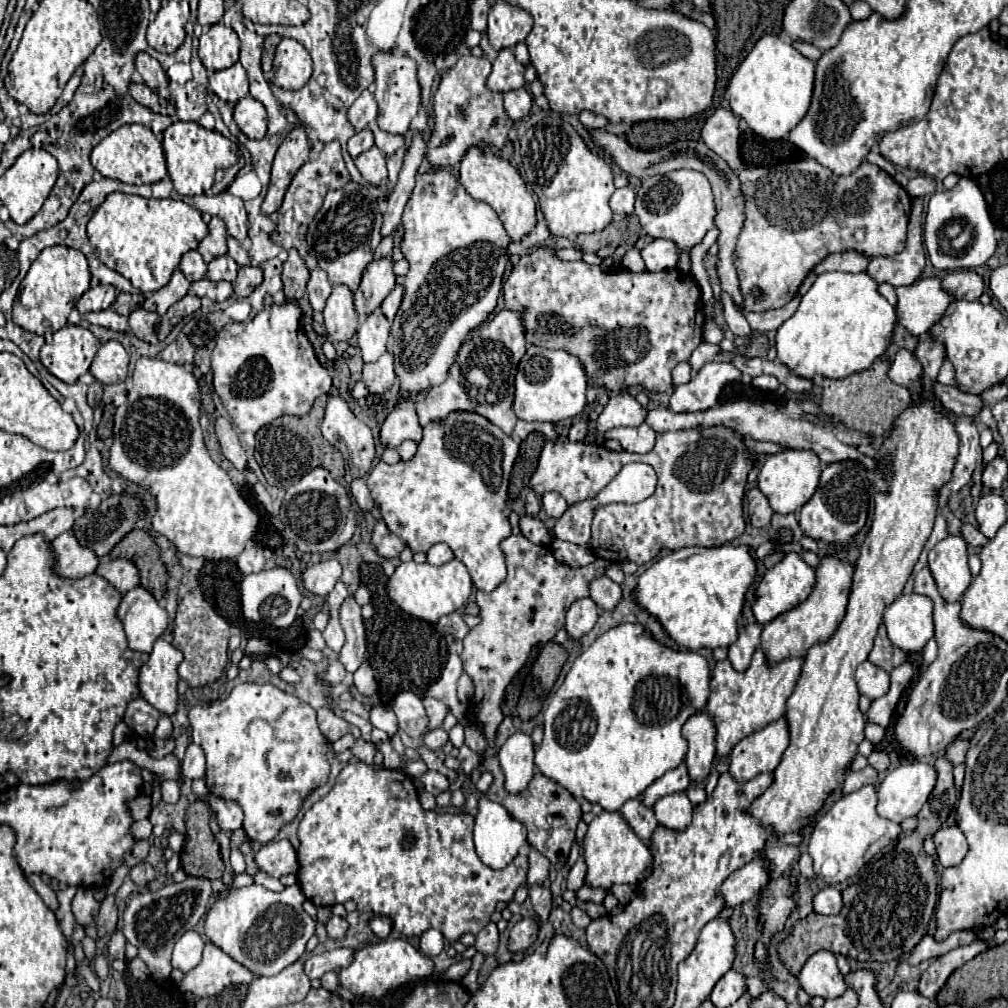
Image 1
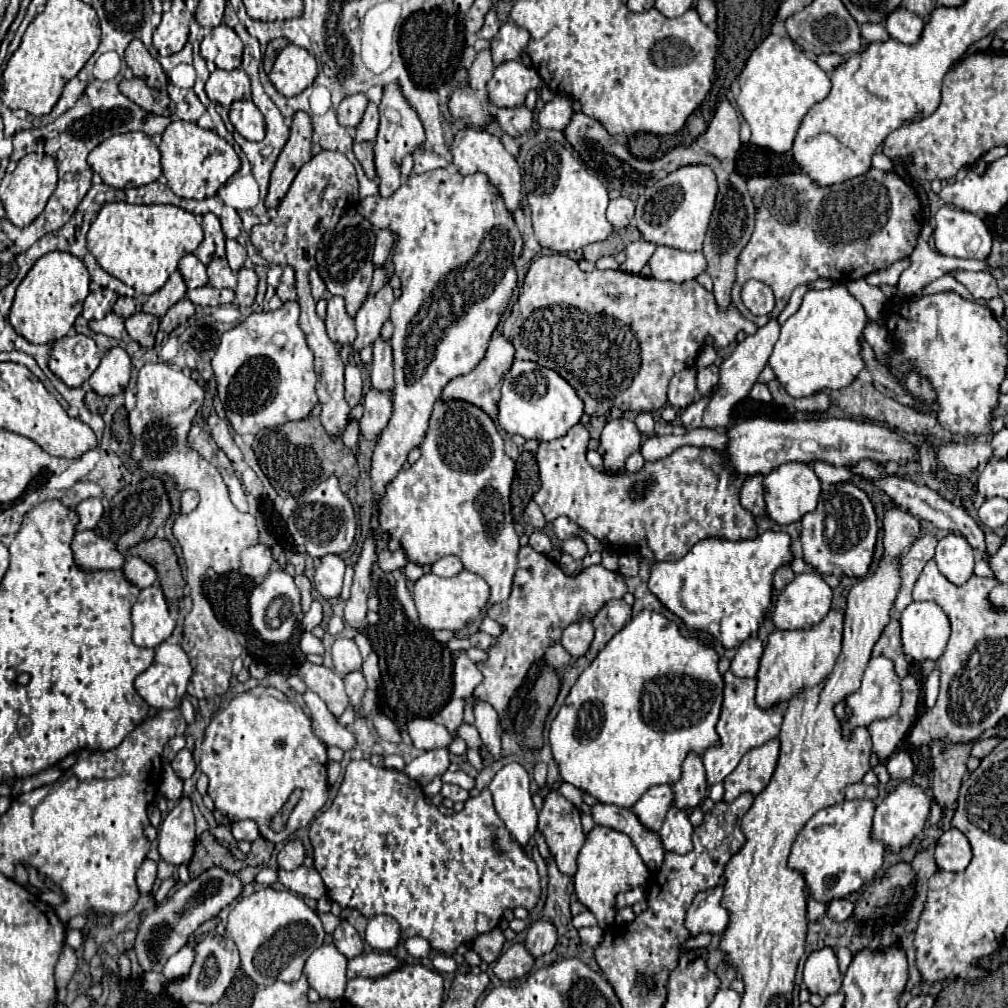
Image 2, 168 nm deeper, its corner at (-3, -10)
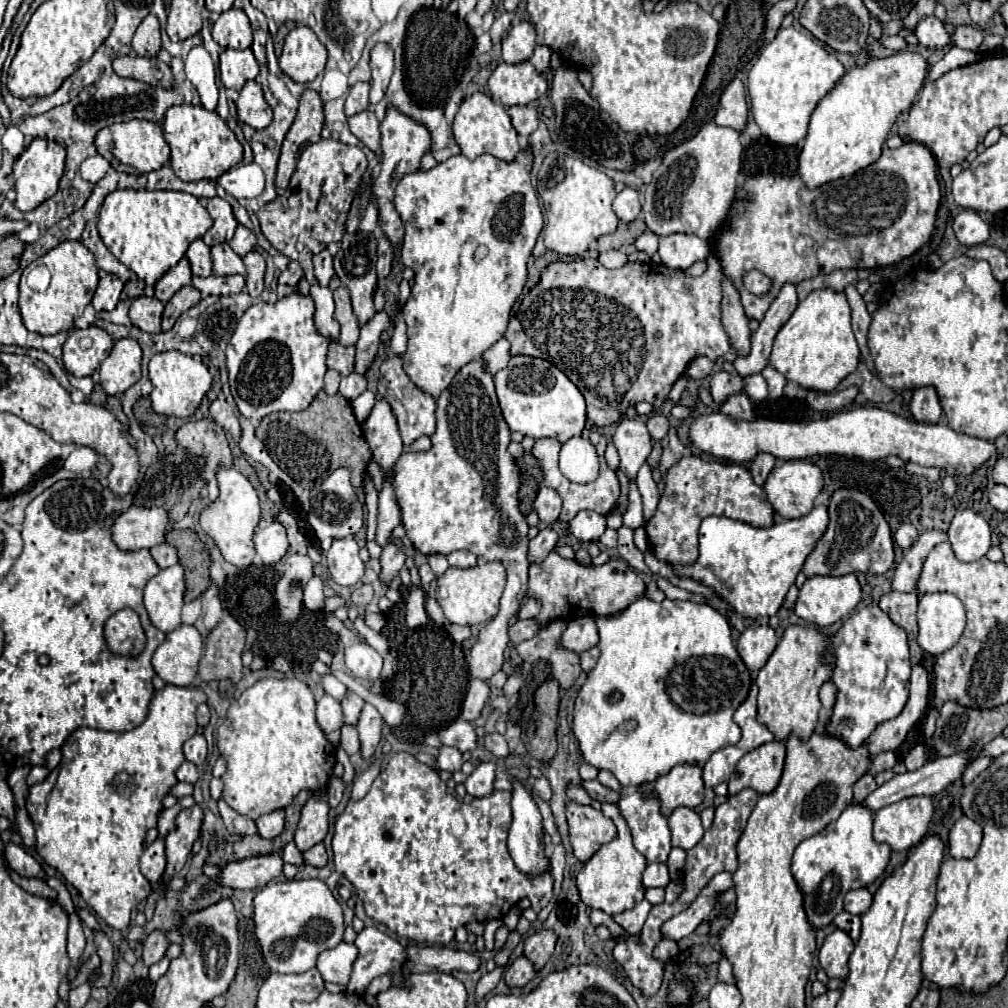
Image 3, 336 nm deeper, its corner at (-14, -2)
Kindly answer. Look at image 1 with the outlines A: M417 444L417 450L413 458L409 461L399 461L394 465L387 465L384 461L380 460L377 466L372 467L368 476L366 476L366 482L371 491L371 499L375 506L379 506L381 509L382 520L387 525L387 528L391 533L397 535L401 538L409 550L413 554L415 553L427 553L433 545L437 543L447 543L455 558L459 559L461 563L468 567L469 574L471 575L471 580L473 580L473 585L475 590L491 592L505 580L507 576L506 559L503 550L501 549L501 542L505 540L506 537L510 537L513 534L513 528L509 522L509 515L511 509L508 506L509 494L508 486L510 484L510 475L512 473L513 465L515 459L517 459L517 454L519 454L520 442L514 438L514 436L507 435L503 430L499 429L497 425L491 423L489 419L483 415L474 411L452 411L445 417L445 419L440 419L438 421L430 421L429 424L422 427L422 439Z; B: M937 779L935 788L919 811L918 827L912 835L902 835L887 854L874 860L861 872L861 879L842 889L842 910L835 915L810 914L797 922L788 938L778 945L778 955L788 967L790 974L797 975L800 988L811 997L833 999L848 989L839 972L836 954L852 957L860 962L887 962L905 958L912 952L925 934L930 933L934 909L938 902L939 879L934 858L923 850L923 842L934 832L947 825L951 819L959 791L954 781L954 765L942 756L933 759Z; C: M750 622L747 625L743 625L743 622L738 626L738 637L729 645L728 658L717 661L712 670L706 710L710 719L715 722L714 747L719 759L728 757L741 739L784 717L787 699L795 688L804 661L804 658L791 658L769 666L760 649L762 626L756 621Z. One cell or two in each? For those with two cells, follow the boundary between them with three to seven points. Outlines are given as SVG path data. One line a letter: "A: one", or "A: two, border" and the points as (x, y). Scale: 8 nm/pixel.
A: one
B: two, border (835, 954), (826, 949), (817, 950), (802, 965), (797, 973), (798, 975)
C: two, border (759, 648), (751, 655), (749, 664), (742, 671), (736, 670), (729, 663), (728, 658)

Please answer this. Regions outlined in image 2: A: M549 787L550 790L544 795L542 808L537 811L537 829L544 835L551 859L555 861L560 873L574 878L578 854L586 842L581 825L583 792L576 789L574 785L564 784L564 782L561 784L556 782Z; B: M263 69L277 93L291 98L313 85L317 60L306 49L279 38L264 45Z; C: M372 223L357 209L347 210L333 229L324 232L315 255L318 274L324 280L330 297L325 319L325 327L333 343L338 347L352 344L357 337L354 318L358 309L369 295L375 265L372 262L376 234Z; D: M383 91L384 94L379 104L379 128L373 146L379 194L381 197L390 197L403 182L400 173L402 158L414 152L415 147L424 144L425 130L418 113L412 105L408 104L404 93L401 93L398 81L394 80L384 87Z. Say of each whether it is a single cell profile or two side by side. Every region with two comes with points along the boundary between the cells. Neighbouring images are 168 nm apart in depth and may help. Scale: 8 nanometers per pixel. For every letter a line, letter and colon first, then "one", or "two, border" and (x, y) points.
A: two, border (560, 784), (557, 790), (580, 814)
B: two, border (289, 43), (275, 57), (269, 74)
C: two, border (330, 296), (341, 296), (344, 301), (345, 310), (352, 318)
D: one

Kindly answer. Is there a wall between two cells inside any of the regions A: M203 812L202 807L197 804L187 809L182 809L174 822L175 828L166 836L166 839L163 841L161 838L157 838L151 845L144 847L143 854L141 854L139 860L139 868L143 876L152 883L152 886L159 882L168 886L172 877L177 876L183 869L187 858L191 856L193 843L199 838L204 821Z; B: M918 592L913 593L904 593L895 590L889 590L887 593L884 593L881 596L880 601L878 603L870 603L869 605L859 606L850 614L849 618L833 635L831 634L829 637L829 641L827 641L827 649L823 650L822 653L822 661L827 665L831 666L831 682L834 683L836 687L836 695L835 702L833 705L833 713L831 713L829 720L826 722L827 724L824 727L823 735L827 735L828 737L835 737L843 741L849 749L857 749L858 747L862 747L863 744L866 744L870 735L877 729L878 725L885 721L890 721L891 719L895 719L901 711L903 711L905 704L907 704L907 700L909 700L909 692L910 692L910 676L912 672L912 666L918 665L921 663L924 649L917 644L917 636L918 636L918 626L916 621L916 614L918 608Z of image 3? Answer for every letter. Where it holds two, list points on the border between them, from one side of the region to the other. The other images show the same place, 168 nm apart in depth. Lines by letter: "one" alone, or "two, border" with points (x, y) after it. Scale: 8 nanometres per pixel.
A: two, border (164, 841), (165, 867), (159, 879), (160, 881)
B: two, border (878, 603), (878, 606), (903, 630), (909, 650), (909, 662), (912, 665)

